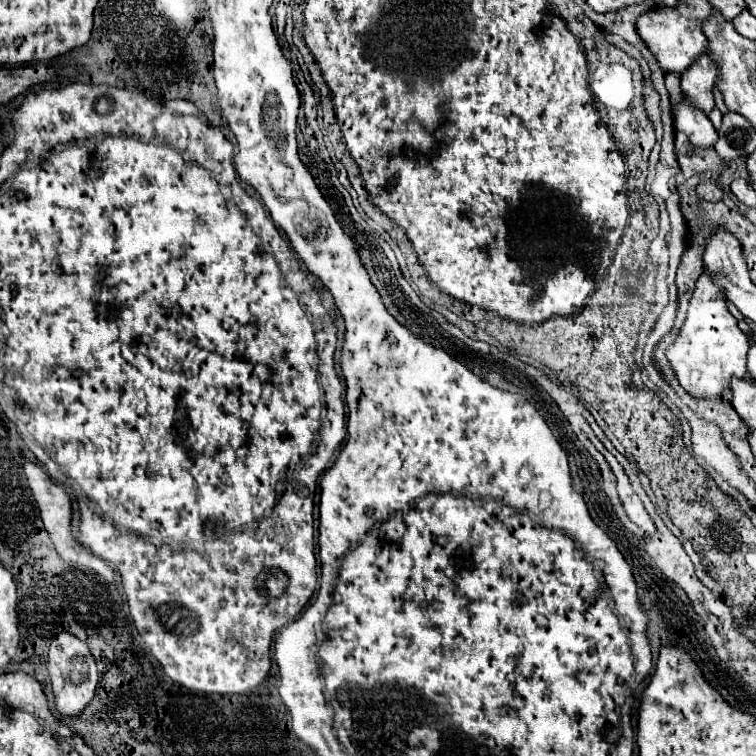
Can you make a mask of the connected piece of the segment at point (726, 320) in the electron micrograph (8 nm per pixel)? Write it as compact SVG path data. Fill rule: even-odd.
M705 271L697 279L693 299L689 303L689 315L685 325L679 331L677 341L667 349L667 357L677 373L677 379L683 389L695 397L717 399L729 387L729 379L735 375L743 379L747 375L747 351L749 339L739 329L737 319L727 309L727 297L723 289L713 283L713 275Z

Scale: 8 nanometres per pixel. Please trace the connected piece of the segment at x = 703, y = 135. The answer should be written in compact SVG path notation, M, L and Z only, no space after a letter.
M683 99L675 103L675 129L683 131L695 147L713 145L717 137L717 131L713 129L713 123L709 121L709 117L701 109L697 109L695 105L689 105Z

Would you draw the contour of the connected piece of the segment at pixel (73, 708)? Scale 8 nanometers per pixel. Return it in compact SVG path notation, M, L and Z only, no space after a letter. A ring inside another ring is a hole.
M63 631L59 633L53 641L51 641L51 651L49 651L49 675L51 675L51 685L55 691L55 699L57 699L57 707L61 711L61 715L69 715L69 717L77 717L81 715L81 711L87 707L87 703L93 699L95 695L95 687L97 687L97 663L95 657L91 655L89 647L85 641L77 639L75 635Z

